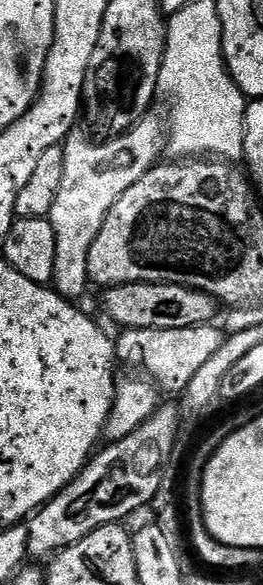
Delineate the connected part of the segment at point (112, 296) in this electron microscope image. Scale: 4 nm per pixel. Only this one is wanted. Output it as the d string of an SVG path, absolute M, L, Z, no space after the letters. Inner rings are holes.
M132 282L131 284L117 284L115 288L106 288L103 291L102 308L106 311L106 316L114 324L119 324L119 329L125 330L127 328L135 328L136 330L184 330L188 326L204 326L205 324L214 324L217 321L218 311L220 305L218 301L214 300L208 294L204 294L195 288L185 288L179 284L149 284L148 282Z

